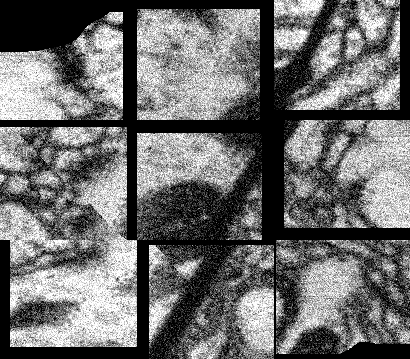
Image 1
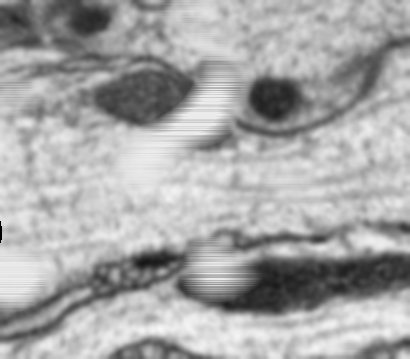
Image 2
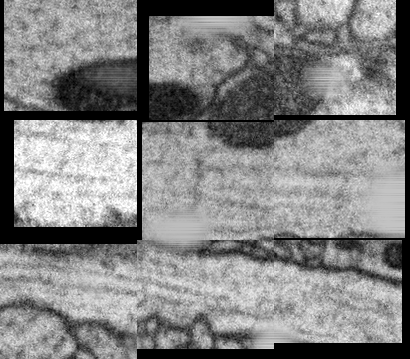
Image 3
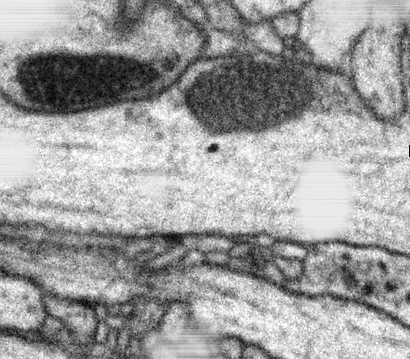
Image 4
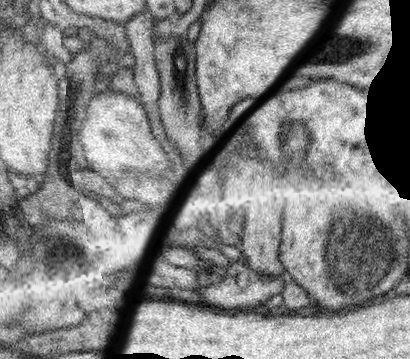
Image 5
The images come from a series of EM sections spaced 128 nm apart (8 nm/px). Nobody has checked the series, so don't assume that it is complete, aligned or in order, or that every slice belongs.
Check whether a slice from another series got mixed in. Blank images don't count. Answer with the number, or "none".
1

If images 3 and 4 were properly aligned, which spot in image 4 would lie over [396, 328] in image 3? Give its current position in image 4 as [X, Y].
[368, 354]

